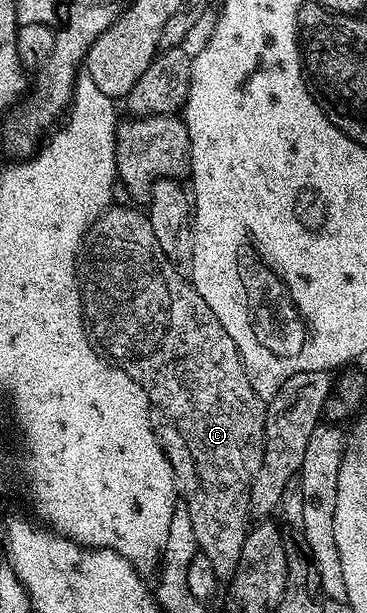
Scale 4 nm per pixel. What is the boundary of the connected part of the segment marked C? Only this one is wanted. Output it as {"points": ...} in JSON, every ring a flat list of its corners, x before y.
{"points":[[109,206,105,212,95,220,90,226,90,230,84,236,82,251,78,257,78,283,80,285,80,299,84,305,84,330,88,333,89,340,92,341,93,348,101,356,112,361,116,367,120,368,142,390,146,390,146,398,150,402,150,422,152,423,152,433,156,435,158,442,166,458,172,467,172,473,176,479,176,490,179,499,190,510,190,523,194,525,194,538,196,539,197,549,214,566,214,574,217,581,231,581,234,570,238,566,238,554,242,554,242,542,244,534,248,531,250,524,250,486,254,474,258,474,258,466,264,453,264,410,265,401,259,391,254,386,250,386,250,378,244,369,242,358,238,354,238,346,234,346,234,338,222,330,222,322,214,318,214,310,202,302,202,298,192,287,180,271,162,254,162,246,158,238,154,238,154,226,150,226,147,215,136,208,116,208]]}

